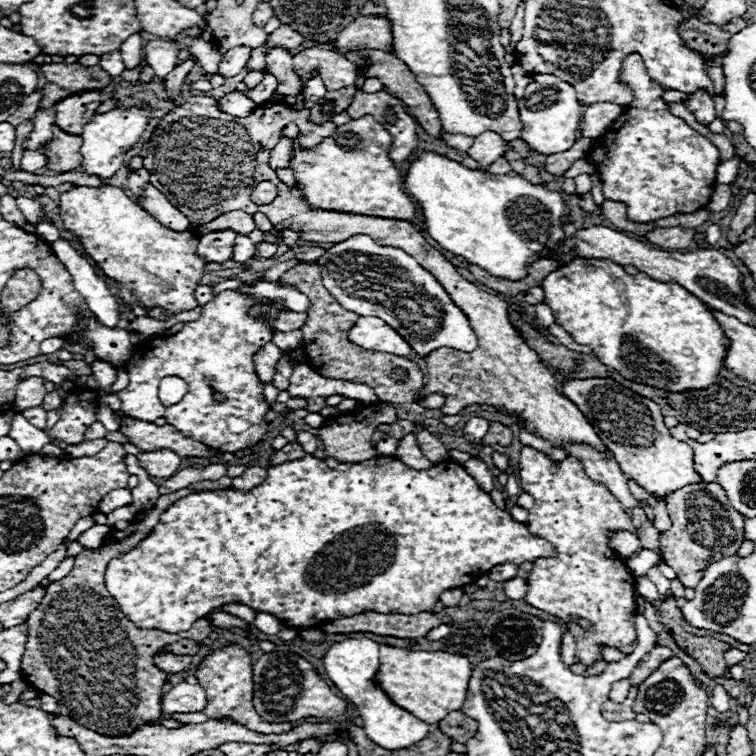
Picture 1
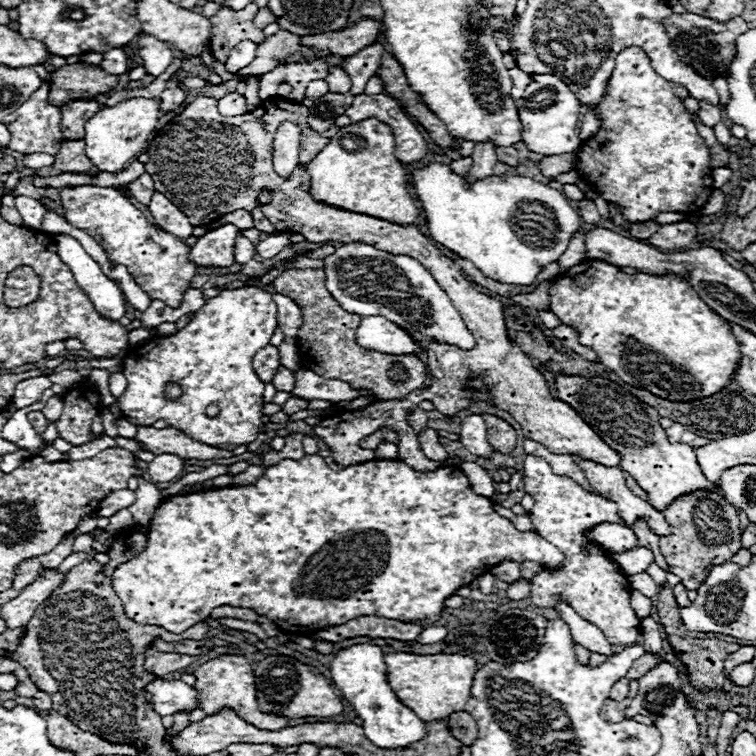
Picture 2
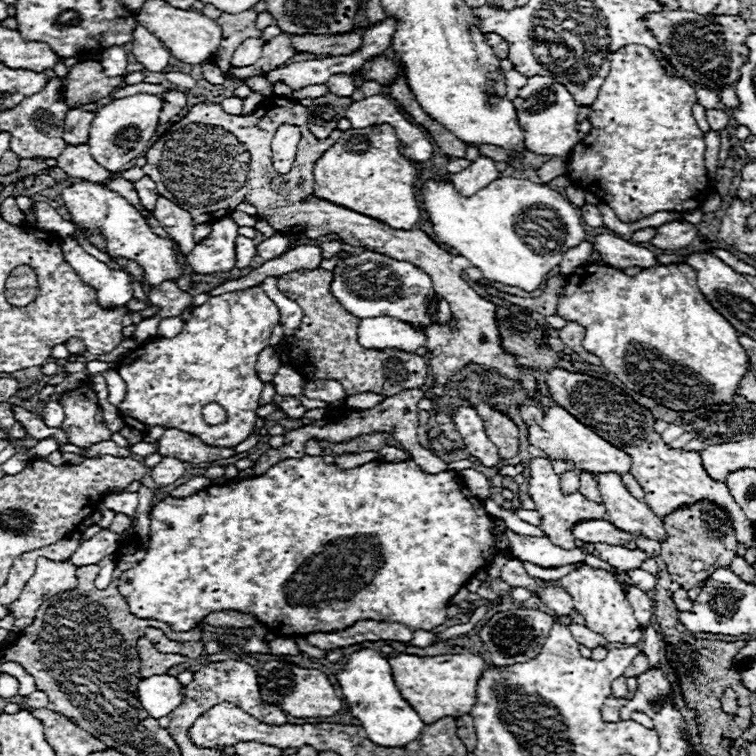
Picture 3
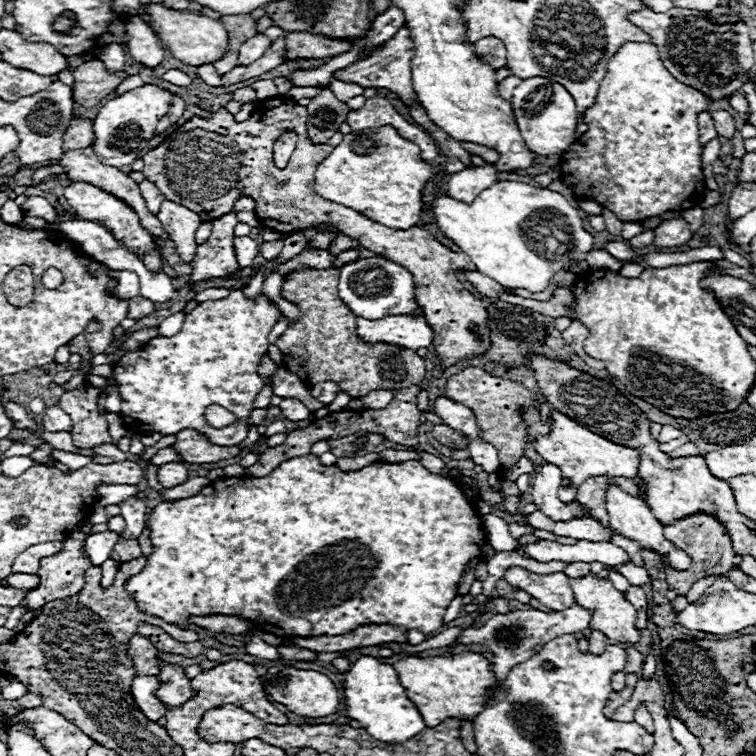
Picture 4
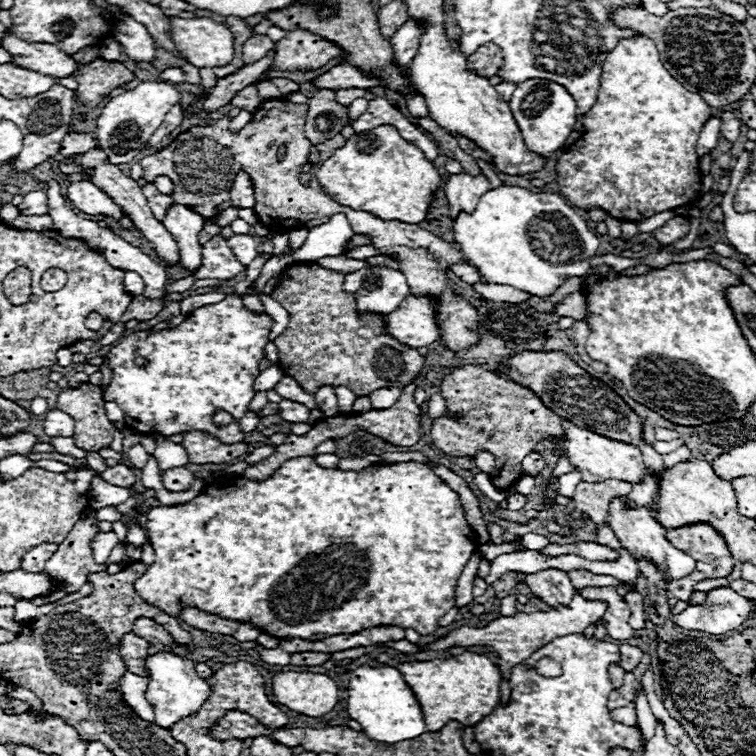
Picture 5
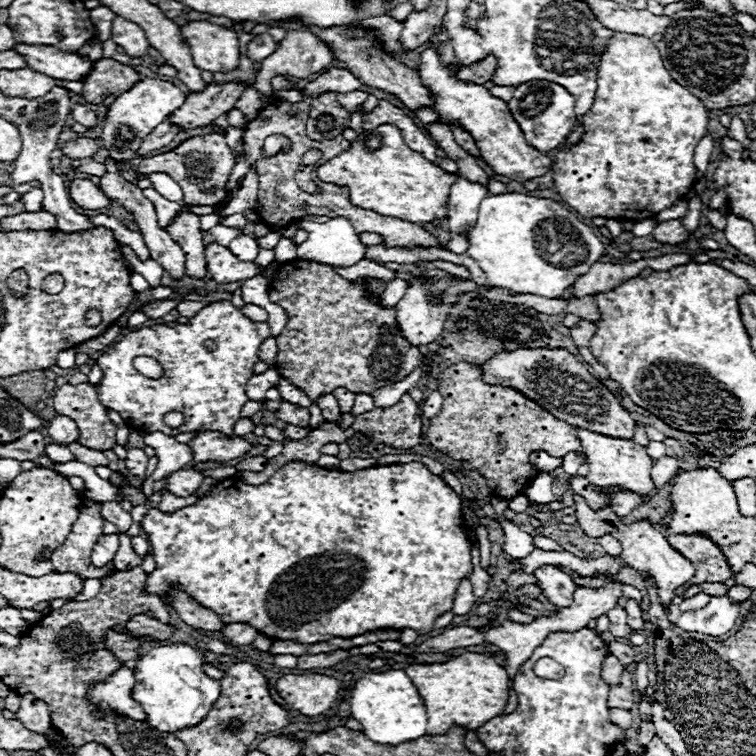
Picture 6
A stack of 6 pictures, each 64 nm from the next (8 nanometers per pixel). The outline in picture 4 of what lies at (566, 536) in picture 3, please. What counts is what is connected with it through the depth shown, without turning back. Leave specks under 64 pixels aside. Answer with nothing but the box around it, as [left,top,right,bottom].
[532,464,586,520]

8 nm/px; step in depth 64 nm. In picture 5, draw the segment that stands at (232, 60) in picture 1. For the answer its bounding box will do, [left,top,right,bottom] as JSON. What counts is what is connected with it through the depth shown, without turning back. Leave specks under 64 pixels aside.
[242,34,274,64]

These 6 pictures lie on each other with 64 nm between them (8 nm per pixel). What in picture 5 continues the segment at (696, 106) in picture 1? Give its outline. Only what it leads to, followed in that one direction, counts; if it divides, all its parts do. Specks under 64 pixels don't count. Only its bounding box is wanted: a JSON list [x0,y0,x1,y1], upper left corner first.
[720,112,742,142]

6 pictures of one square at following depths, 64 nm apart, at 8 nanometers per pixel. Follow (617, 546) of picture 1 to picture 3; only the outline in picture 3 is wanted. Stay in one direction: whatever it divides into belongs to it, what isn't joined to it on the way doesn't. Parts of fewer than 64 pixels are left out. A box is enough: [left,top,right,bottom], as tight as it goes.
[572,520,634,542]

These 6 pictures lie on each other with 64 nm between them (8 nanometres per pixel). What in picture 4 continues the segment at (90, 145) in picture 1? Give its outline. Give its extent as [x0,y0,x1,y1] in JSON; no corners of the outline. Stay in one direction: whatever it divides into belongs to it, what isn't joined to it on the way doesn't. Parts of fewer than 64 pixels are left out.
[92,84,174,168]

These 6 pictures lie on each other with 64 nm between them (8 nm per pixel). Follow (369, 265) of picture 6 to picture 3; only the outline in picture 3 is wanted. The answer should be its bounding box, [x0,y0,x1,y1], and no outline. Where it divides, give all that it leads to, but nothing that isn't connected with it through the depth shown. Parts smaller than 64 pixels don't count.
[208,244,322,296]

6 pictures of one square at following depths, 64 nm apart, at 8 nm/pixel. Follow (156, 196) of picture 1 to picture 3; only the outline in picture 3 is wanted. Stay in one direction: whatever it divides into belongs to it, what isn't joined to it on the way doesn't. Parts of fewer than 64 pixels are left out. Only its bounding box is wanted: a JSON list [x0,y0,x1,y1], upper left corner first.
[152,196,196,256]

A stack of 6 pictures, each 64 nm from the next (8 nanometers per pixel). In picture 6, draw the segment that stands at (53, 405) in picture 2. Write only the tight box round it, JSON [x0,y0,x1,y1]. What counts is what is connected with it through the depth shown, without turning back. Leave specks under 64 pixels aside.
[48,414,78,444]

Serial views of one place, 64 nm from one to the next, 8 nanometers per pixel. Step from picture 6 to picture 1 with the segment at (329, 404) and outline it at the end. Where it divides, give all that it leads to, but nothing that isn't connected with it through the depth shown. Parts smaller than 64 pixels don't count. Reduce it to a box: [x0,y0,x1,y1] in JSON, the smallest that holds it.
[286,364,378,404]

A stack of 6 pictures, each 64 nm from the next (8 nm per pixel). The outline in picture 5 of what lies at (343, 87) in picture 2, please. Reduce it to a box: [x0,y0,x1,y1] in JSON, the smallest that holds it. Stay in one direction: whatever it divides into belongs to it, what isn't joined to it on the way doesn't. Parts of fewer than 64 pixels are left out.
[336,88,366,106]

